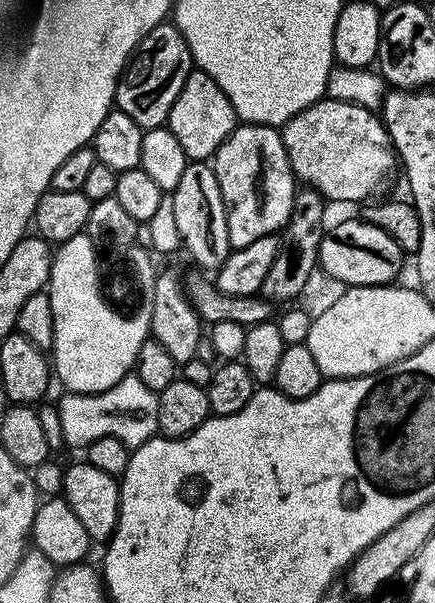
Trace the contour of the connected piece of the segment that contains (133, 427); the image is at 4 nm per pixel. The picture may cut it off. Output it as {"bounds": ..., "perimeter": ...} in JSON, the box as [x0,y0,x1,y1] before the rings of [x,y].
{"bounds":[57,373,158,450],"perimeter":[[[136,373],[124,376],[115,386],[107,391],[95,393],[64,393],[60,402],[57,402],[59,420],[62,423],[62,431],[65,443],[68,447],[79,449],[88,447],[91,441],[97,441],[101,437],[113,436],[119,438],[130,450],[143,445],[155,436],[158,424],[158,395],[149,391],[147,386],[140,382]]]}

